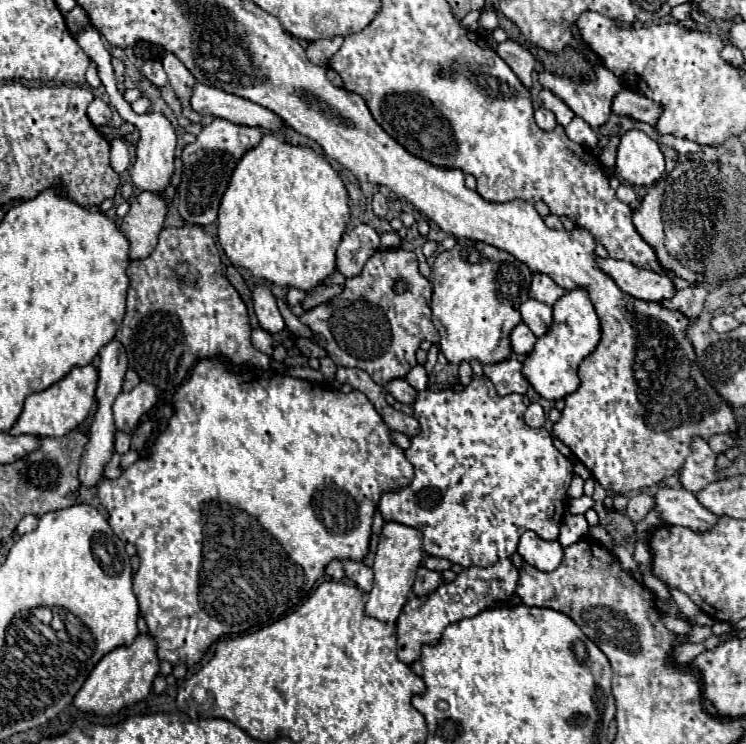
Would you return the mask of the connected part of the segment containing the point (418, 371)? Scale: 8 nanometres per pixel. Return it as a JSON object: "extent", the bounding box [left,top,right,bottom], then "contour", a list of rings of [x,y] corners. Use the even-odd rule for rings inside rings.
{"extent":[405,366,427,390],"contour":[[[415,366],[415,368],[407,374],[405,380],[407,380],[415,390],[423,390],[423,388],[427,386],[427,372],[425,372],[423,366]]]}

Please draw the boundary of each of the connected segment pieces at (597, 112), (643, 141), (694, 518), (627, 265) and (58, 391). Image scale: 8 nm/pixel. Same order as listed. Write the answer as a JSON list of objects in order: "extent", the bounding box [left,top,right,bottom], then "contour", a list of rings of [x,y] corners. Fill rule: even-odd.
[{"extent":[539,66,625,130],"contour":[[[605,66],[597,68],[597,80],[585,80],[585,82],[573,82],[571,78],[563,78],[563,76],[555,76],[549,72],[541,72],[539,74],[539,82],[543,84],[543,88],[549,88],[553,94],[557,94],[579,118],[583,118],[593,130],[597,130],[599,126],[603,126],[609,116],[611,116],[611,104],[613,98],[625,88],[623,80],[613,74],[611,70],[607,70]]]},{"extent":[617,130,665,188],"contour":[[[641,130],[621,136],[617,150],[617,174],[631,186],[649,188],[665,172],[665,158],[659,144]]]},{"extent":[655,486,717,530],"contour":[[[661,486],[655,494],[655,508],[659,518],[669,526],[687,526],[691,530],[709,530],[717,522],[717,516],[705,510],[693,492],[685,488]]]},{"extent":[595,256,675,302],"contour":[[[595,256],[595,262],[609,278],[613,278],[613,282],[623,292],[627,292],[633,298],[661,302],[675,294],[675,286],[667,278],[667,274],[637,268],[631,262],[623,262],[623,260],[615,260],[615,258]]]},{"extent":[9,364,97,436],"contour":[[[93,364],[87,366],[75,366],[71,372],[49,386],[43,392],[31,394],[25,400],[25,408],[15,422],[15,426],[9,430],[9,434],[35,434],[35,436],[65,436],[71,430],[75,430],[79,424],[85,422],[89,416],[89,410],[93,408],[95,400],[95,388],[97,388],[97,368]]]}]

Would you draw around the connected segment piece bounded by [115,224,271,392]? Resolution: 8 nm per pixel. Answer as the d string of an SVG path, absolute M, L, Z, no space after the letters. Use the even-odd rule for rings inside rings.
M187 224L183 228L163 228L159 234L159 244L151 252L151 256L143 260L133 260L127 266L129 290L127 290L127 314L117 328L115 338L125 346L129 368L133 368L139 378L147 384L153 384L161 392L175 392L189 376L193 366L203 358L223 358L232 365L247 364L255 369L270 368L271 358L251 344L251 326L247 306L241 300L239 292L231 286L231 282L223 276L221 258L213 236L209 236L201 226ZM181 260L191 262L199 270L197 286L187 286L177 278L177 264Z

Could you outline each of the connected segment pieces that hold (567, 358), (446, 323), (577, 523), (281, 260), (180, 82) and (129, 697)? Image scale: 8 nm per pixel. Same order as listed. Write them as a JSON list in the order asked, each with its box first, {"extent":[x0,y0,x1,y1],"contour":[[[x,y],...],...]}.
[{"extent":[523,288,601,402],"contour":[[[583,288],[565,292],[553,304],[553,318],[555,318],[553,326],[545,336],[537,340],[537,346],[523,364],[523,374],[529,380],[529,384],[535,388],[537,394],[541,394],[551,402],[561,400],[579,388],[577,368],[583,362],[583,358],[587,358],[597,348],[601,340],[599,318],[589,300],[589,294]]]},{"extent":[433,240,531,364],"contour":[[[457,240],[453,250],[441,252],[433,264],[433,324],[439,330],[439,346],[443,356],[451,364],[479,360],[481,364],[497,364],[511,356],[511,330],[521,322],[519,306],[529,298],[527,288],[531,286],[531,270],[495,246],[475,240]]]},{"extent":[559,514,589,546],"contour":[[[583,514],[579,516],[563,516],[563,522],[561,522],[561,534],[559,534],[559,542],[561,546],[571,546],[583,538],[589,538],[589,524],[585,520]]]},{"extent":[217,132,351,292],"contour":[[[267,132],[261,144],[249,150],[233,172],[229,190],[221,200],[217,236],[233,266],[241,266],[253,276],[271,284],[309,292],[323,284],[323,280],[337,270],[337,246],[349,224],[349,218],[351,210],[347,202],[347,190],[331,164],[311,148],[287,146]]]},{"extent":[163,54,202,123],"contour":[[[167,54],[167,56],[163,58],[163,68],[165,68],[167,76],[169,76],[169,84],[173,86],[175,96],[179,98],[179,102],[181,102],[181,106],[183,106],[183,116],[189,118],[192,123],[200,123],[202,115],[193,112],[189,104],[192,88],[197,82],[195,78],[191,76],[191,72],[189,72],[189,70],[183,66],[183,62],[181,62],[177,56],[173,56],[173,54]]]},{"extent":[73,636,159,716],"contour":[[[137,636],[131,646],[121,646],[103,656],[103,660],[93,668],[83,688],[75,694],[73,706],[81,712],[91,712],[97,716],[111,716],[117,714],[125,706],[133,706],[141,702],[153,686],[153,680],[159,672],[159,658],[155,652],[153,638]]]}]

